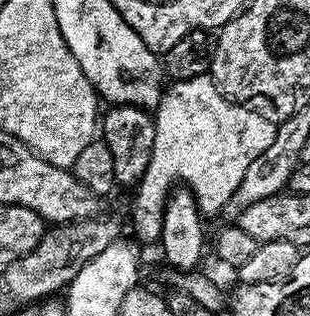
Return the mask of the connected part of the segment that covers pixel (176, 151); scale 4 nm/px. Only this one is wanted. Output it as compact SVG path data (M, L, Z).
M212 77L174 81L169 85L173 86L164 87L161 103L155 111L155 148L151 152L151 164L147 164L147 172L135 190L137 199L133 202L131 234L141 244L156 243L160 239L161 211L174 184L184 184L193 191L193 199L202 215L220 215L227 200L235 196L235 188L239 188L251 160L271 145L277 131L276 125L259 116L257 110L223 96Z

